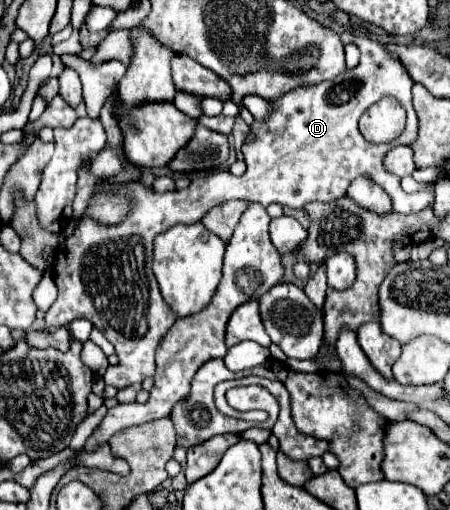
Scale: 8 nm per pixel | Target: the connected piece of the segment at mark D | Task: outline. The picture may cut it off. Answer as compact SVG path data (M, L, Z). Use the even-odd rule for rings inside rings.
M364 37L364 53L360 59L360 105L352 105L358 97L358 73L350 71L340 73L332 81L292 89L278 101L270 101L270 113L266 119L254 119L250 125L252 139L242 145L248 167L242 177L234 177L227 170L216 170L210 175L193 177L190 187L182 191L166 193L158 193L142 181L106 185L106 193L130 199L130 211L116 225L100 225L90 215L84 215L76 231L58 245L58 253L54 253L58 299L44 317L46 325L58 329L74 319L92 321L92 325L112 341L120 359L120 365L108 367L104 381L106 385L124 389L154 375L154 351L162 335L178 319L160 295L152 273L152 241L158 233L164 233L178 223L196 223L214 205L230 199L258 201L264 207L278 203L294 209L304 209L314 201L334 201L344 197L350 181L362 173L374 177L374 181L390 195L392 207L398 213L408 215L432 205L432 185L408 195L402 191L400 179L386 173L382 167L382 157L388 149L408 145L416 137L418 121L412 109L412 85L414 81L406 75L406 67L398 57L390 55L386 49L376 49L376 41ZM386 95L394 97L406 109L408 123L394 141L376 145L364 139L358 129L358 119L372 103L378 103Z

